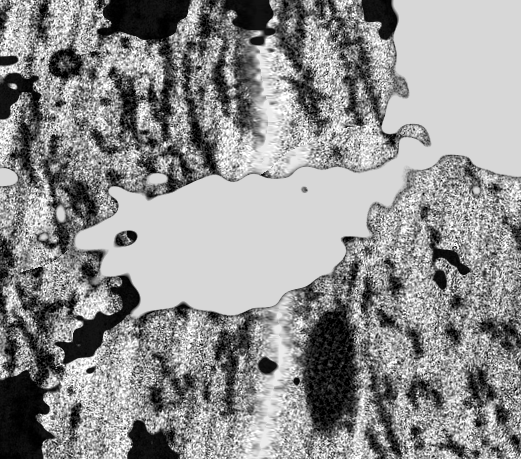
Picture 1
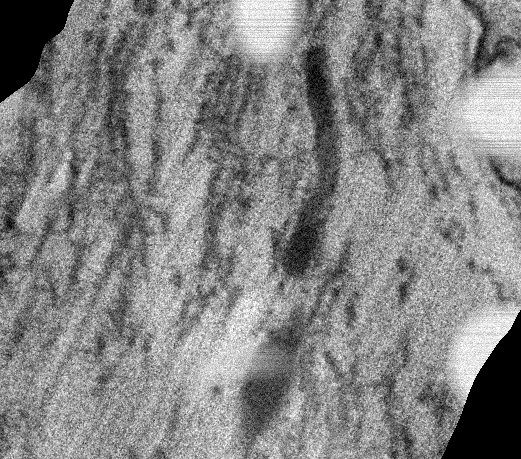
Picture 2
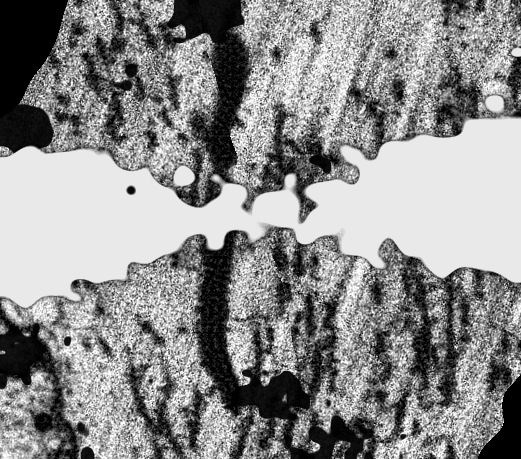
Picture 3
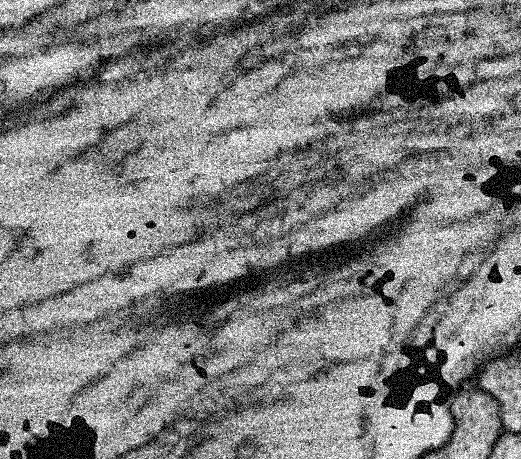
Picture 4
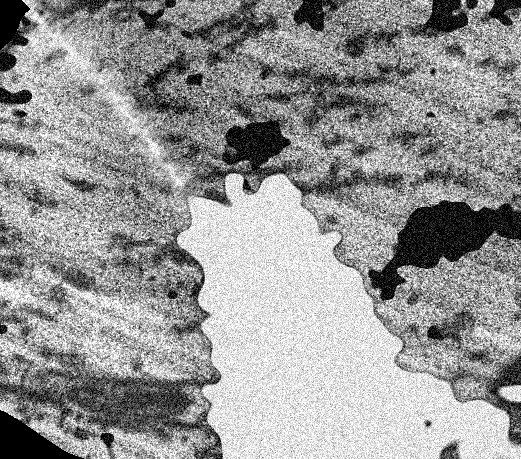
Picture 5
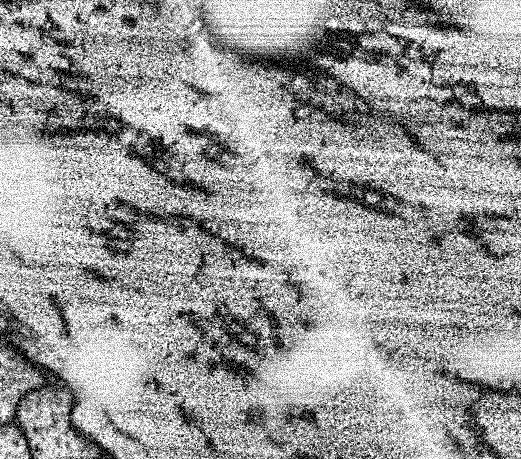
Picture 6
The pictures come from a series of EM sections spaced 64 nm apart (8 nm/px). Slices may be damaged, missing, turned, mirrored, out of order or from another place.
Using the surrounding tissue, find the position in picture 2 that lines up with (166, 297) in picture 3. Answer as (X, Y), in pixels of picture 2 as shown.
(364, 192)

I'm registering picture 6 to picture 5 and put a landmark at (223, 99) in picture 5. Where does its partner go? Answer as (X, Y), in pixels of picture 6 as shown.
(170, 315)

